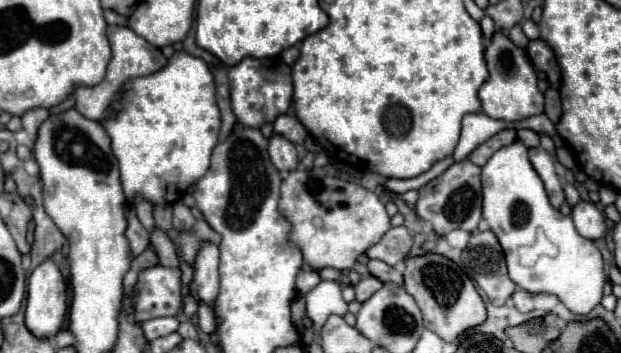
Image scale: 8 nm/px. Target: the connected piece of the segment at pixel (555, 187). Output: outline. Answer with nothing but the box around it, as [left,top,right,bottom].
[529,147,565,209]

